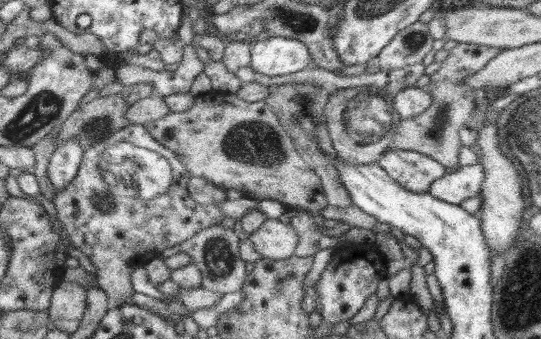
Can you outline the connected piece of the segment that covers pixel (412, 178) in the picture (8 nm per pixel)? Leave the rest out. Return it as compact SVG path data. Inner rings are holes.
M387 149L377 162L400 186L419 193L427 192L431 182L449 171L432 157L416 151Z

